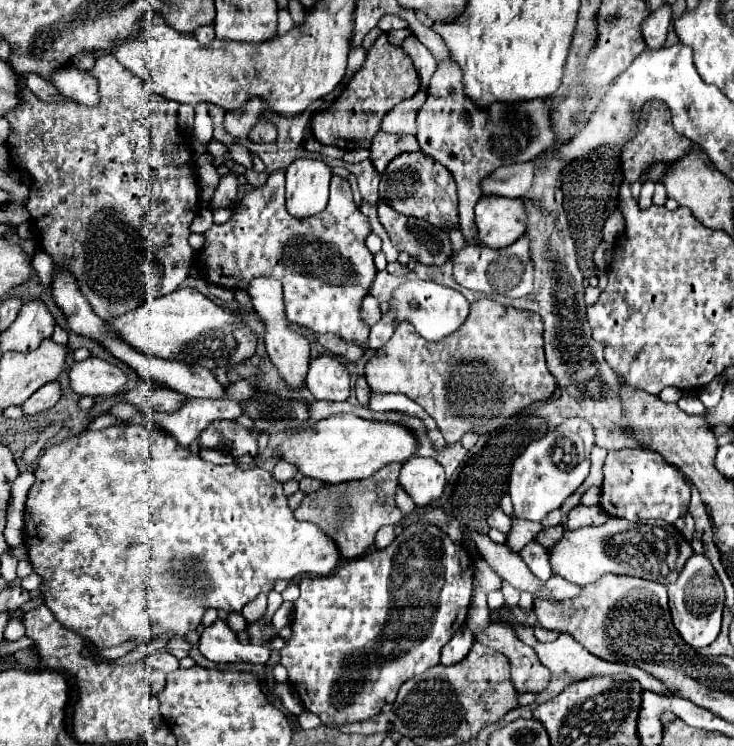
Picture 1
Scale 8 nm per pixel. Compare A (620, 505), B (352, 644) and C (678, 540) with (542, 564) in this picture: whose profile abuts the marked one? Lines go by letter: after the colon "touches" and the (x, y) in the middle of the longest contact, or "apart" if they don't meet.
A: apart
B: apart
C: touches (550, 562)

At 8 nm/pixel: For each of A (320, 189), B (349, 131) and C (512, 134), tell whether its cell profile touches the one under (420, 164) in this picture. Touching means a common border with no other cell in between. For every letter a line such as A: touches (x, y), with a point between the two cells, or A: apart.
A: apart
B: apart
C: touches (452, 176)

